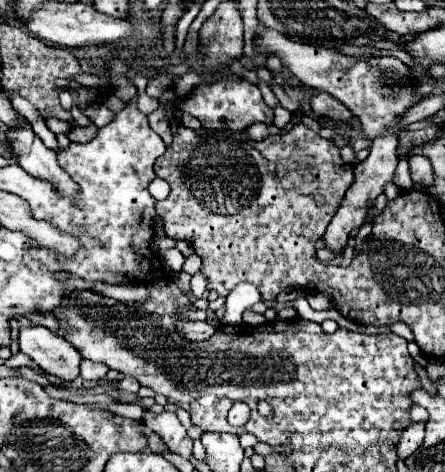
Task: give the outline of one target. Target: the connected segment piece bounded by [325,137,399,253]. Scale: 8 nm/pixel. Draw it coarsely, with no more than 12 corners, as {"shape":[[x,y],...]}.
{"shape":[[377,137],[327,227],[325,243],[341,251],[369,205],[393,183],[395,137]]}

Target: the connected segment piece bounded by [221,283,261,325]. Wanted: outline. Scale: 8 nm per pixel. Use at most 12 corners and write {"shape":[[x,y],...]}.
{"shape":[[239,283],[227,295],[223,325],[239,325],[243,311],[261,295],[249,283]]}

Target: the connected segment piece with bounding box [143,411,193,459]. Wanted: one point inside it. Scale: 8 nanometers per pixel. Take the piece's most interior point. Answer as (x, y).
(166, 425)

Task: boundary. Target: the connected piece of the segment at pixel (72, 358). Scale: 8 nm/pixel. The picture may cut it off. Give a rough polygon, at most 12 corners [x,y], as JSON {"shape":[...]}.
{"shape":[[43,325],[19,327],[19,349],[41,369],[73,381],[81,355]]}

